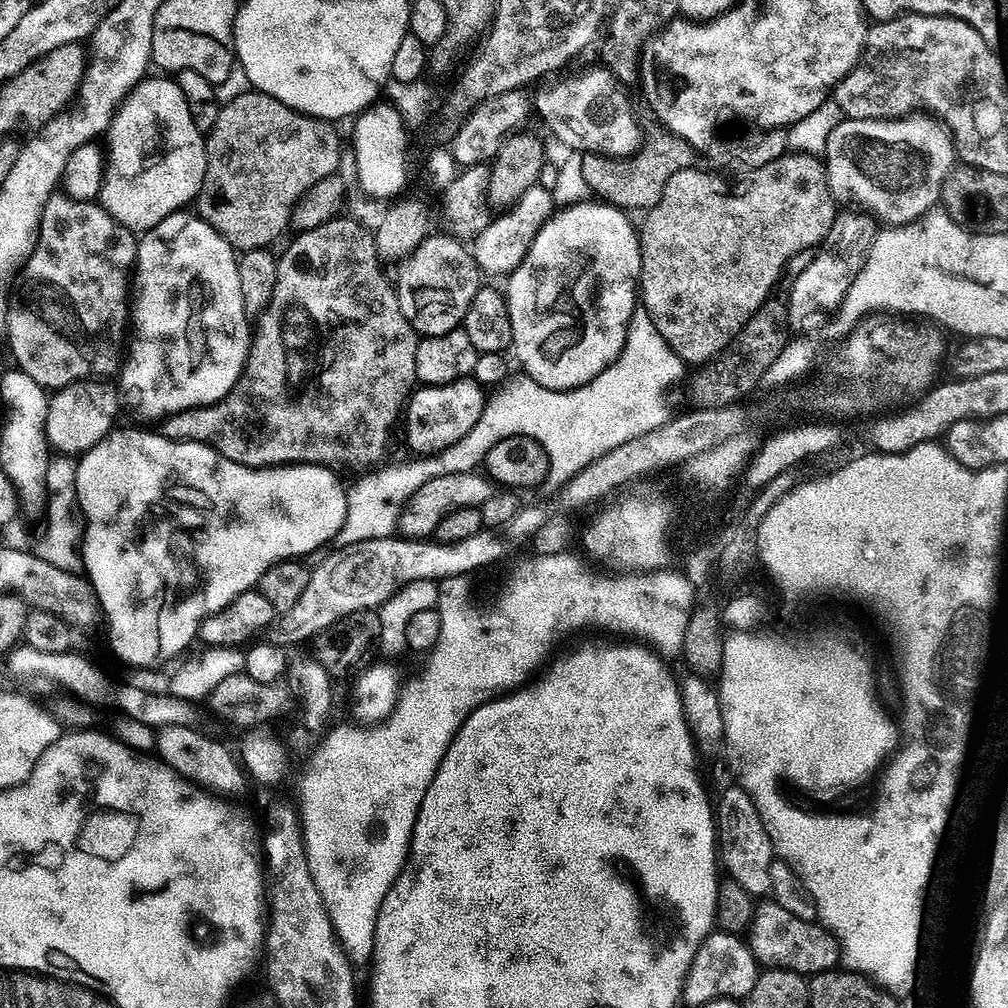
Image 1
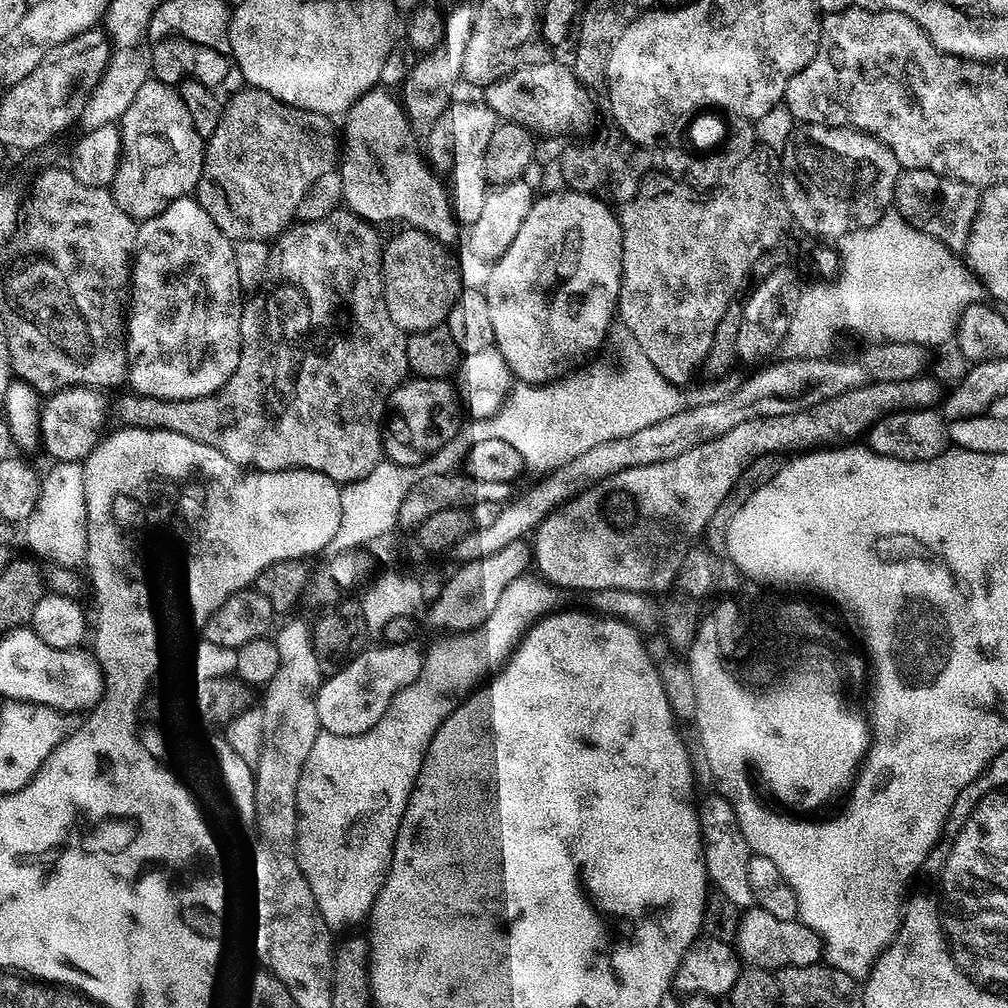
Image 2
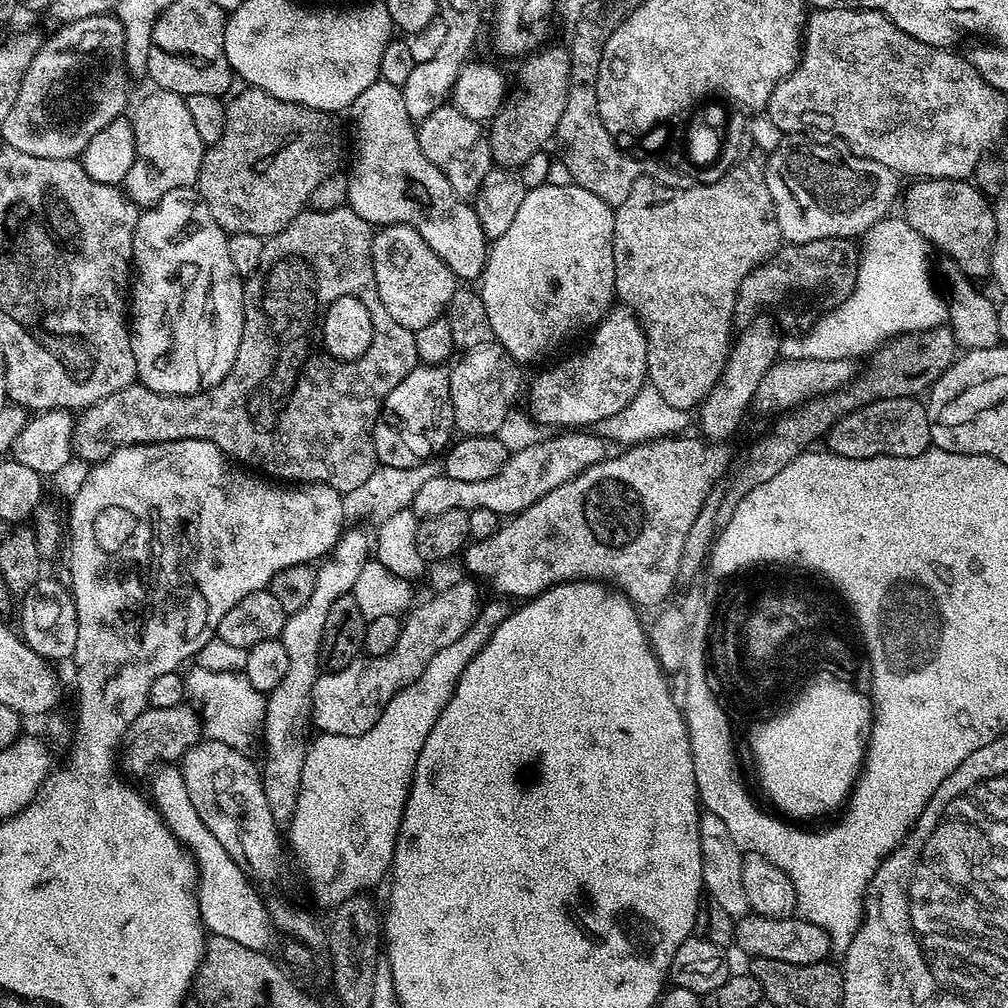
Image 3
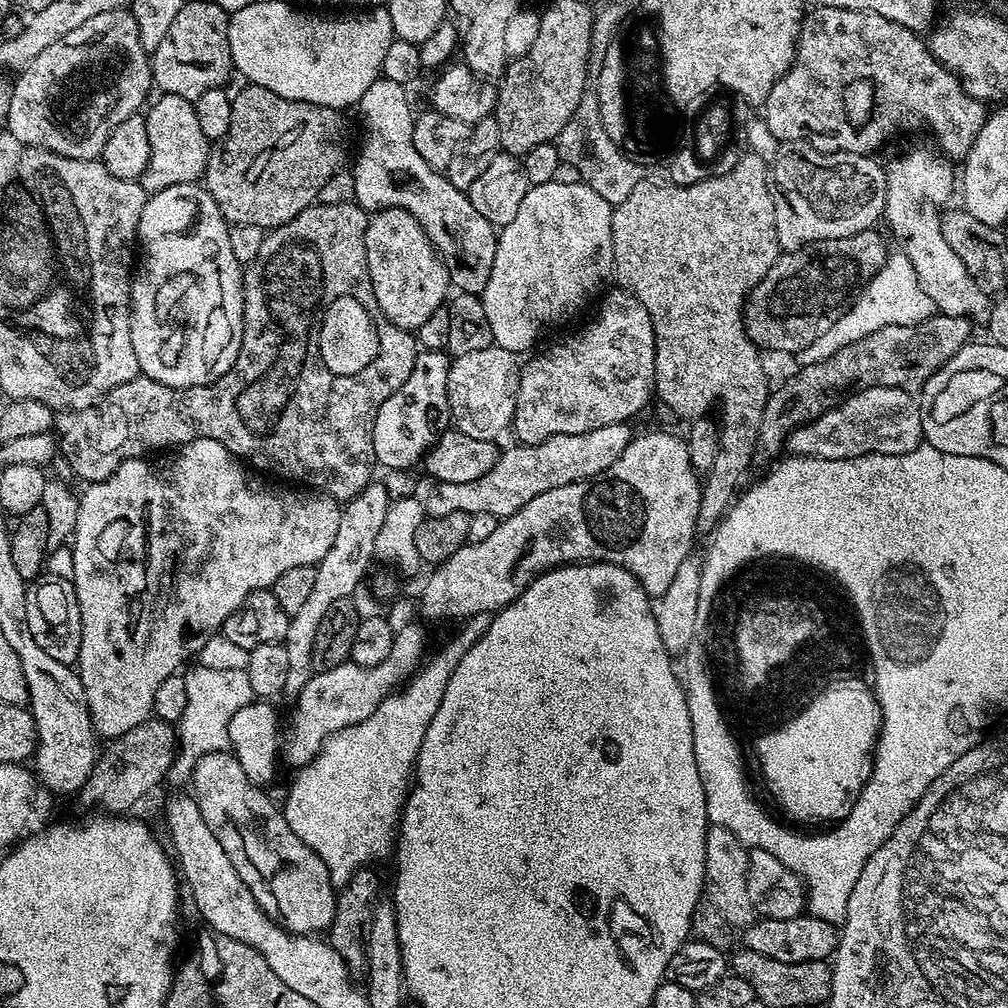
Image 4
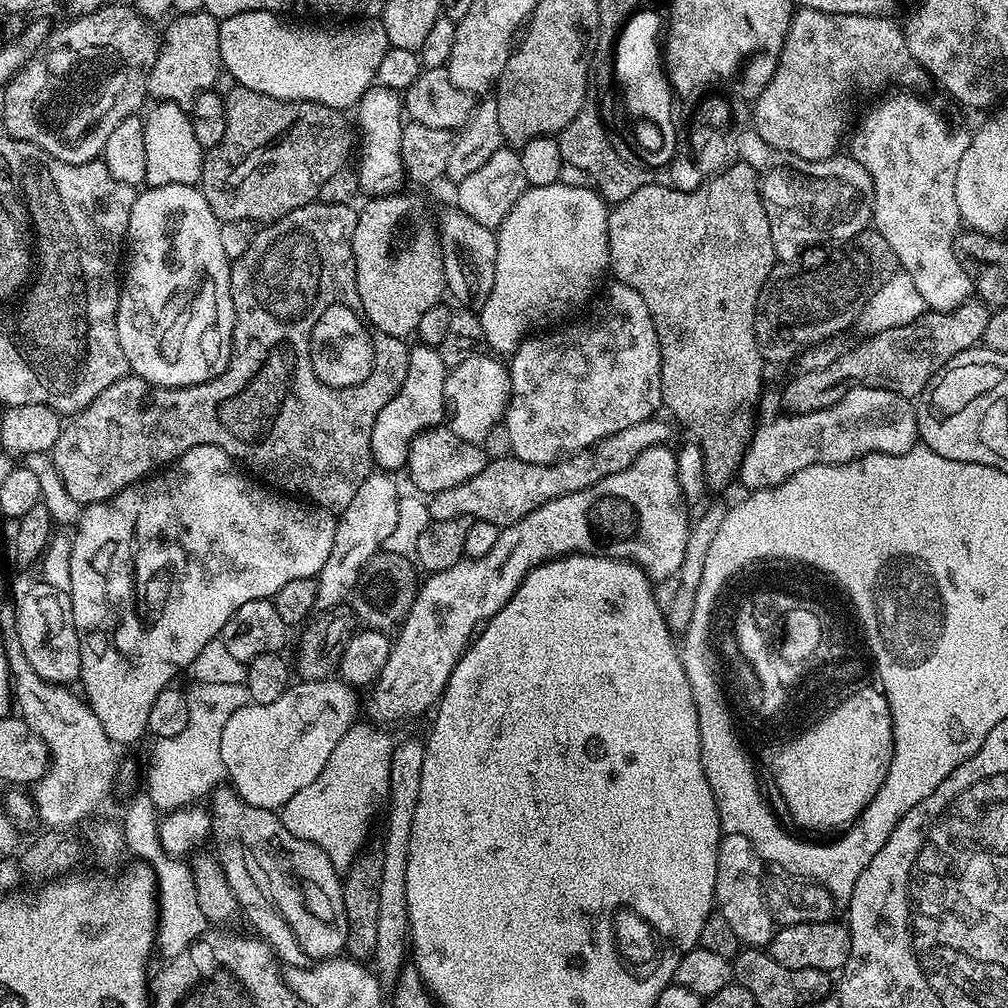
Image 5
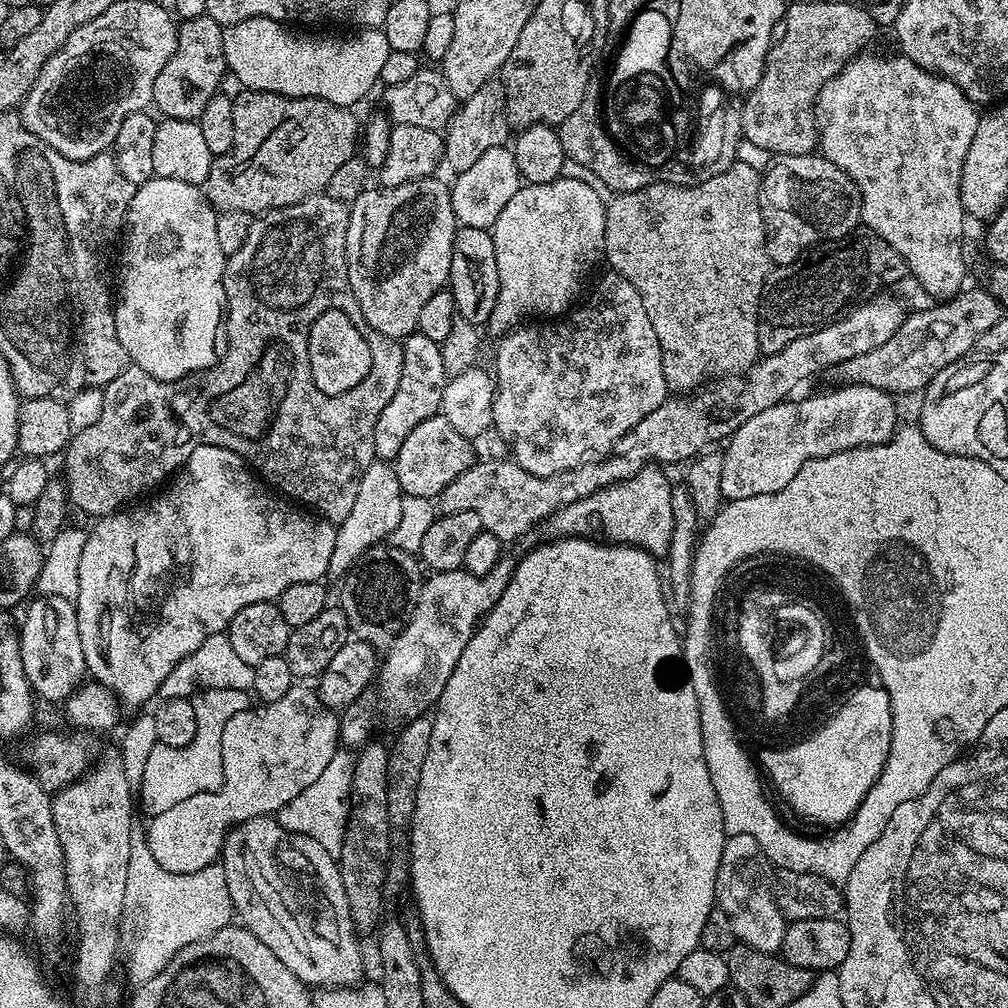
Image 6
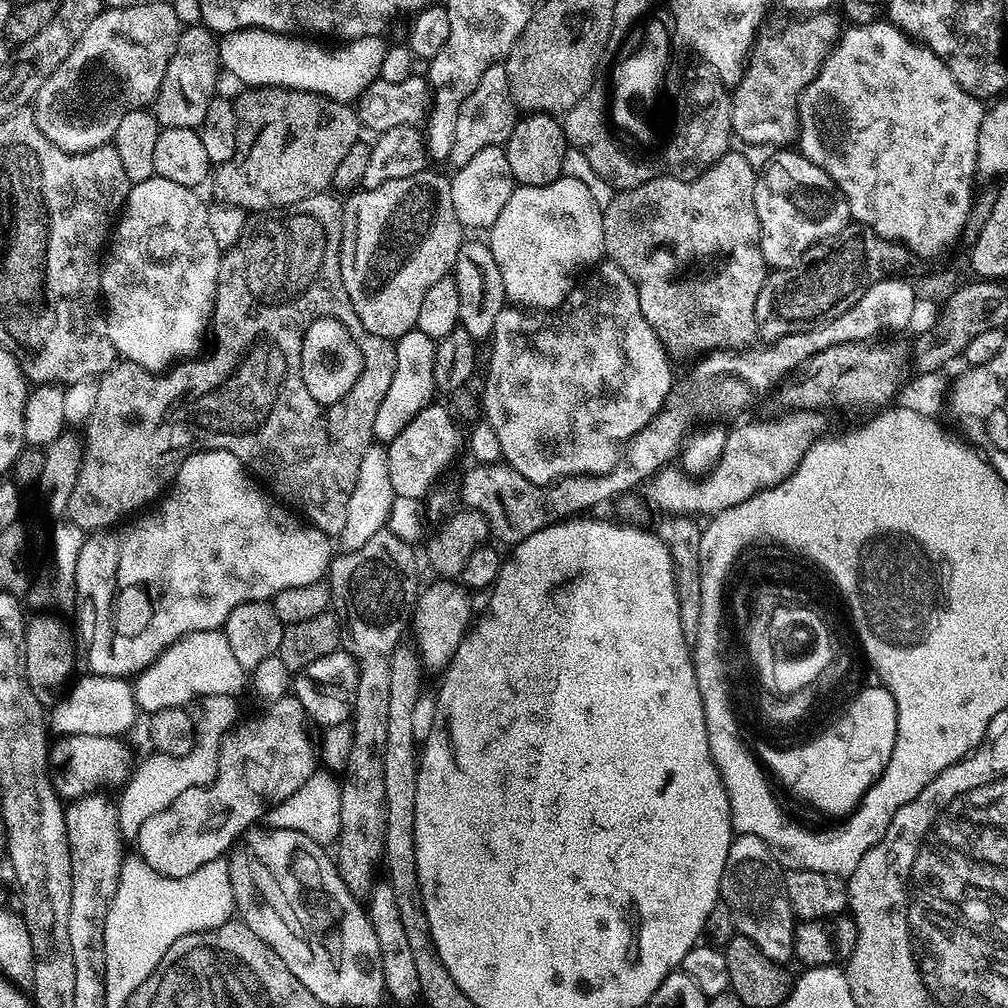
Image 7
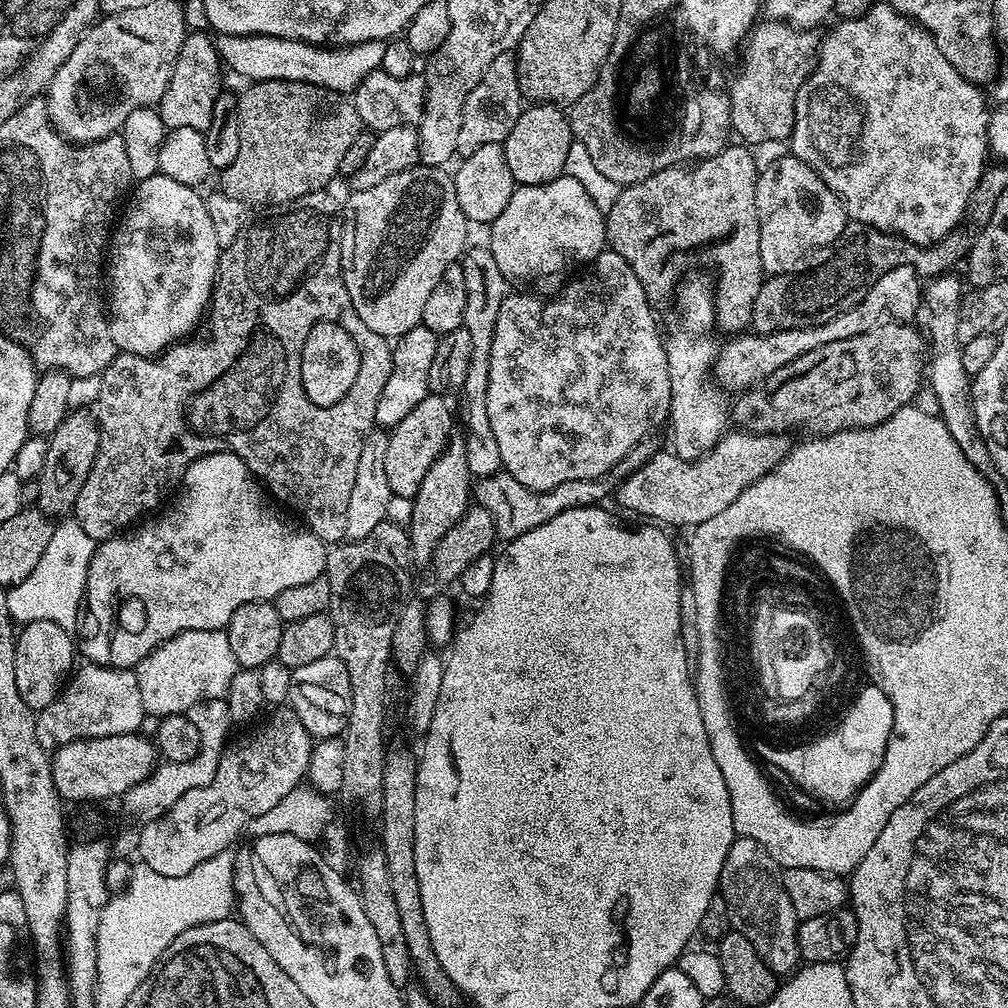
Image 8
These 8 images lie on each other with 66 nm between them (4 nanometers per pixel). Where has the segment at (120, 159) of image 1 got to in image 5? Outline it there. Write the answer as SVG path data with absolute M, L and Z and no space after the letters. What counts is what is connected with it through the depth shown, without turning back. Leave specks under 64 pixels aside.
M160 102L155 107L144 120L147 152L144 184L150 188L167 184L199 185L204 169L205 149L200 147L198 138L194 136L191 115L179 104Z

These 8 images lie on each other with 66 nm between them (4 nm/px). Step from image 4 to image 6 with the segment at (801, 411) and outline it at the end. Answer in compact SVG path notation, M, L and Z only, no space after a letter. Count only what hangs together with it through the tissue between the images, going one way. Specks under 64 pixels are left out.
M965 287L925 312L913 311L905 315L902 326L887 342L882 342L878 350L866 350L866 354L858 354L858 358L850 358L836 365L835 383L840 386L865 384L889 394L919 393L938 373L947 371L965 359L966 354L975 349L980 335L998 322L1001 315L1000 303L994 294L988 292L987 287Z

